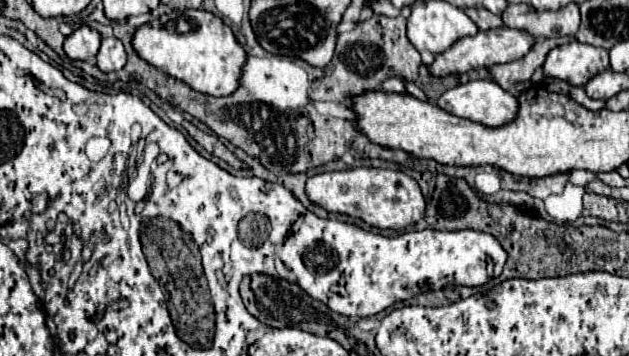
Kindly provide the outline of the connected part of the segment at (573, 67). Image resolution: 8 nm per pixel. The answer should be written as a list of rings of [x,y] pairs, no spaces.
[[[573,41],[553,47],[541,69],[549,77],[561,79],[575,87],[585,87],[589,79],[609,69],[609,55],[605,49]]]

